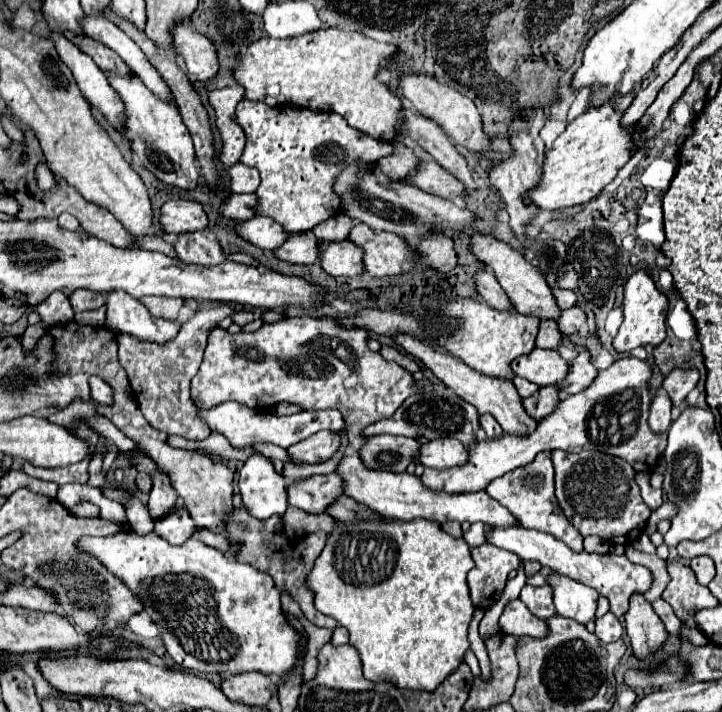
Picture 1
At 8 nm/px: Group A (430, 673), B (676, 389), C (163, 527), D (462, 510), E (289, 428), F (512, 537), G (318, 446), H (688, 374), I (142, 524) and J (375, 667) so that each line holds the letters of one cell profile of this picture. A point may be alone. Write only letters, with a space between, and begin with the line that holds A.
A J
B H
C
D
E
F
G
I

